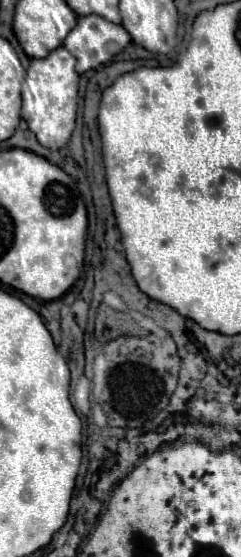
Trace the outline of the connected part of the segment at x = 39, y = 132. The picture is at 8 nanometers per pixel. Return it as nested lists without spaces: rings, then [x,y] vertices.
[[[64,47],[52,51],[44,59],[32,59],[26,71],[26,87],[34,97],[34,107],[26,115],[28,129],[36,135],[38,143],[50,151],[62,149],[74,131],[78,109],[78,73],[74,69],[76,59]]]

